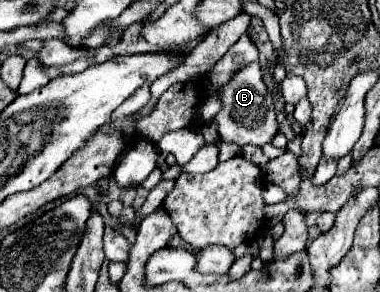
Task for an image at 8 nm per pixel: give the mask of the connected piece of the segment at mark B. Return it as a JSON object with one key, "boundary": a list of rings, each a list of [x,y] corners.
{"boundary":[[[260,61],[244,65],[236,75],[218,89],[218,97],[222,103],[222,109],[216,113],[214,121],[218,125],[220,141],[232,141],[240,147],[244,145],[266,145],[272,143],[272,139],[280,133],[278,121],[276,121],[276,109],[272,103],[272,93],[266,89],[262,81]]]}

